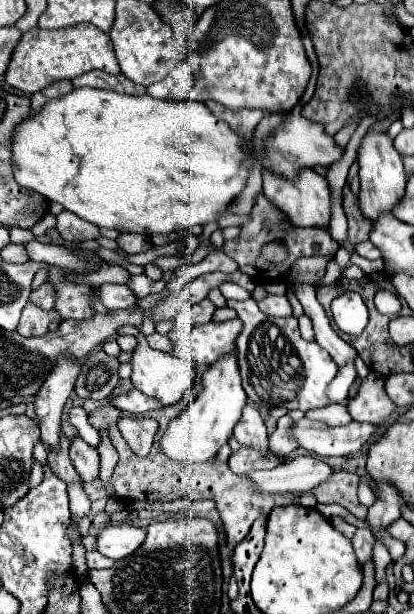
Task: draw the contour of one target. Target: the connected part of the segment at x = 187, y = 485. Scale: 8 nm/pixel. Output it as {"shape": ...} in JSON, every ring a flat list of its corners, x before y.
{"shape":[[194,387,182,397,182,401,178,405,172,405,172,407,164,407,164,409,158,409,158,411,152,411,150,417,158,421,158,433,154,435,154,445,150,449,149,455,146,457,136,457,132,453,132,449,126,445,124,437,120,435,118,427,116,427,116,421,120,417,133,417,132,414,125,413,113,406,104,407,98,411,98,415,102,416,104,421,93,421,93,414,89,415,89,421,93,426,93,422,97,422,96,429,101,429,103,422,106,422,106,417,112,417,108,422,108,430,110,430,110,438,114,438,114,447,120,455,120,461,114,469,114,475,110,479,110,485,116,489,116,493,122,497,122,499,128,499,128,501,134,501,134,499,142,499,142,501,174,501,178,497,190,497,190,499,212,499,216,503,216,509,220,513,220,519,222,519,222,525,224,525,224,531,226,531,226,543,230,549,234,549,250,531,252,523,262,517,264,513,270,513,274,505,294,505,298,501,298,491,292,491,292,493,260,493,258,489,254,489,254,485,250,485,248,477,242,477,242,475,236,475,228,469,226,463,214,463,214,459,206,461,206,463,196,463,196,465,186,465,186,463,178,463,178,461,170,461,160,449,158,449,158,441,162,437,162,433,166,431,166,425,176,419,180,413,184,413,190,403,196,399,196,393,194,393]]}

